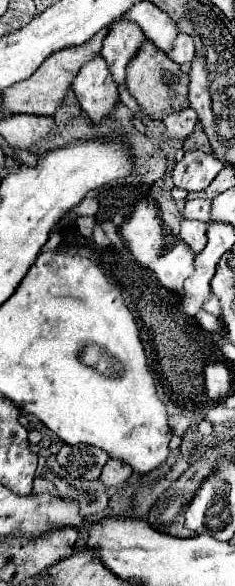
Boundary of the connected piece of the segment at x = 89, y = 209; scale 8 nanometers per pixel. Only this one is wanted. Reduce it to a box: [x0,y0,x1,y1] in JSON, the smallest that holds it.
[75,198,99,216]

